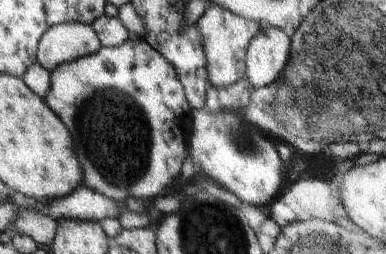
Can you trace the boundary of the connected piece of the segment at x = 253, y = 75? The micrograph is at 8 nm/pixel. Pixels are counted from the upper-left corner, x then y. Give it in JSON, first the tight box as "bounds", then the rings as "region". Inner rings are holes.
{"bounds":[246,24,290,88],"region":[[[269,24],[262,25],[246,51],[246,80],[254,88],[271,85],[289,59],[290,37]]]}

